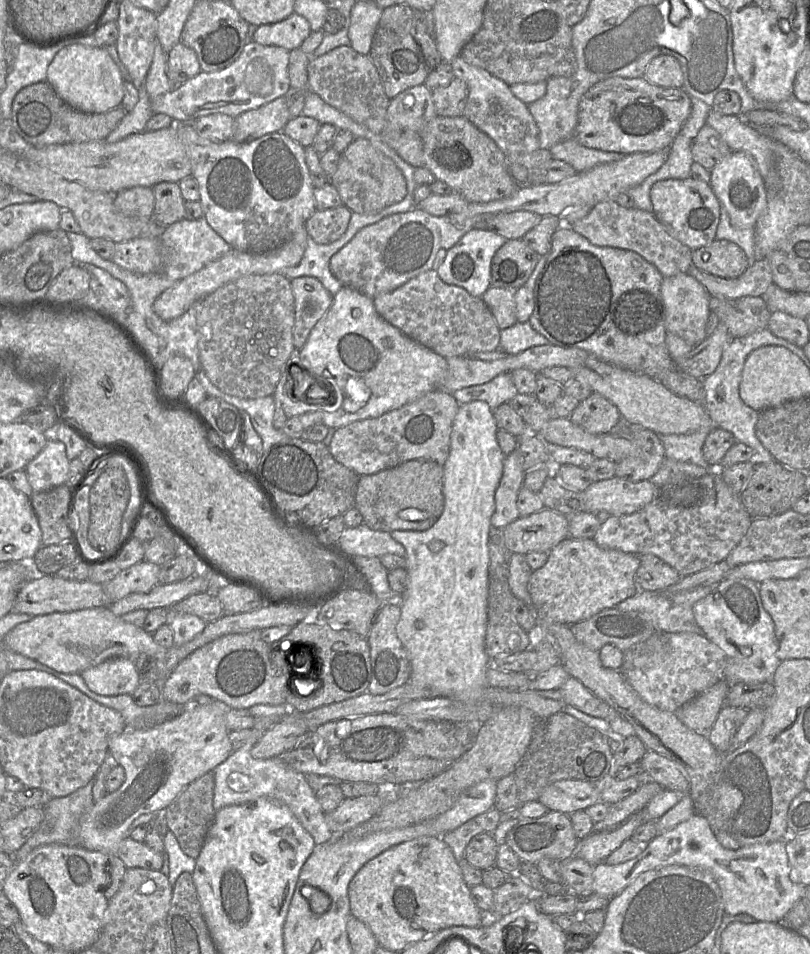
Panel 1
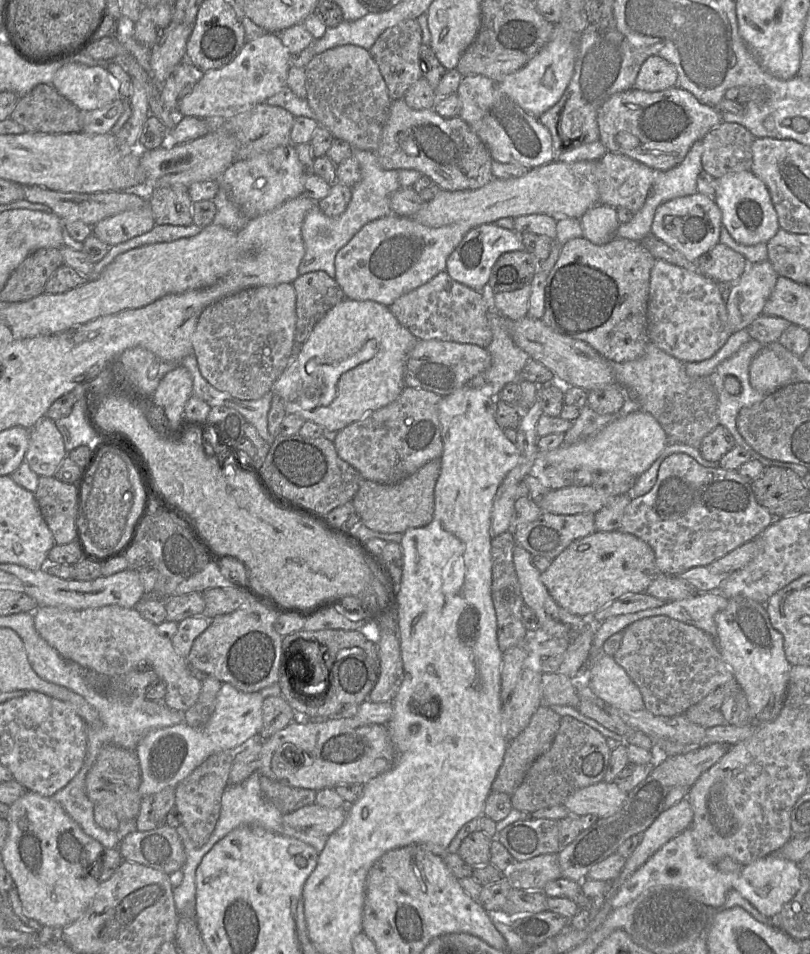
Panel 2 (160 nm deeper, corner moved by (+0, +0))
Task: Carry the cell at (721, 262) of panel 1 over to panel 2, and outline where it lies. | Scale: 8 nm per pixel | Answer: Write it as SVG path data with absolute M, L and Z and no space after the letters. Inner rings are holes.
M720 242L696 262L698 271L719 285L734 284L750 265L743 255Z

